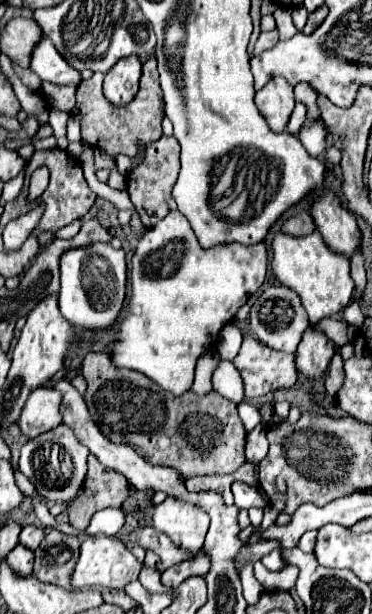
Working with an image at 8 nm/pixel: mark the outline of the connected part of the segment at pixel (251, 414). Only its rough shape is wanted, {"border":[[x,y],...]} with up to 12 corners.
{"border":[[240,403],[240,419],[246,433],[260,423],[260,413],[250,403]]}

